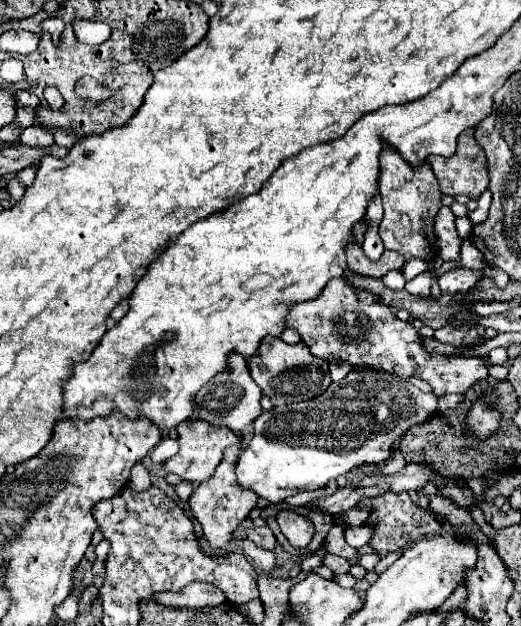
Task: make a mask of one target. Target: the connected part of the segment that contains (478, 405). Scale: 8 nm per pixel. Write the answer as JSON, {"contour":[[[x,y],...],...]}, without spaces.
{"contour":[[[482,398],[474,402],[472,410],[468,412],[468,432],[476,434],[478,438],[488,436],[488,432],[496,432],[500,420],[500,412],[492,410]]]}

